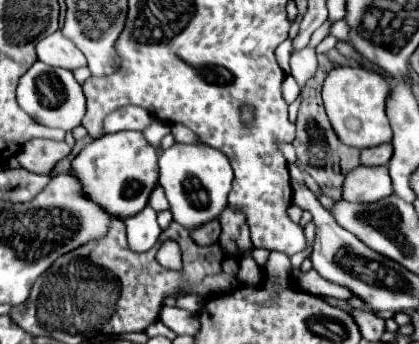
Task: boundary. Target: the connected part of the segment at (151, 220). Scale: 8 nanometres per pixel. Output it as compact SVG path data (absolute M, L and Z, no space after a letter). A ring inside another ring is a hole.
M145 206L141 212L137 212L137 216L131 216L123 222L127 226L129 246L135 252L147 252L149 248L155 246L161 228L157 224L157 216L151 206Z

